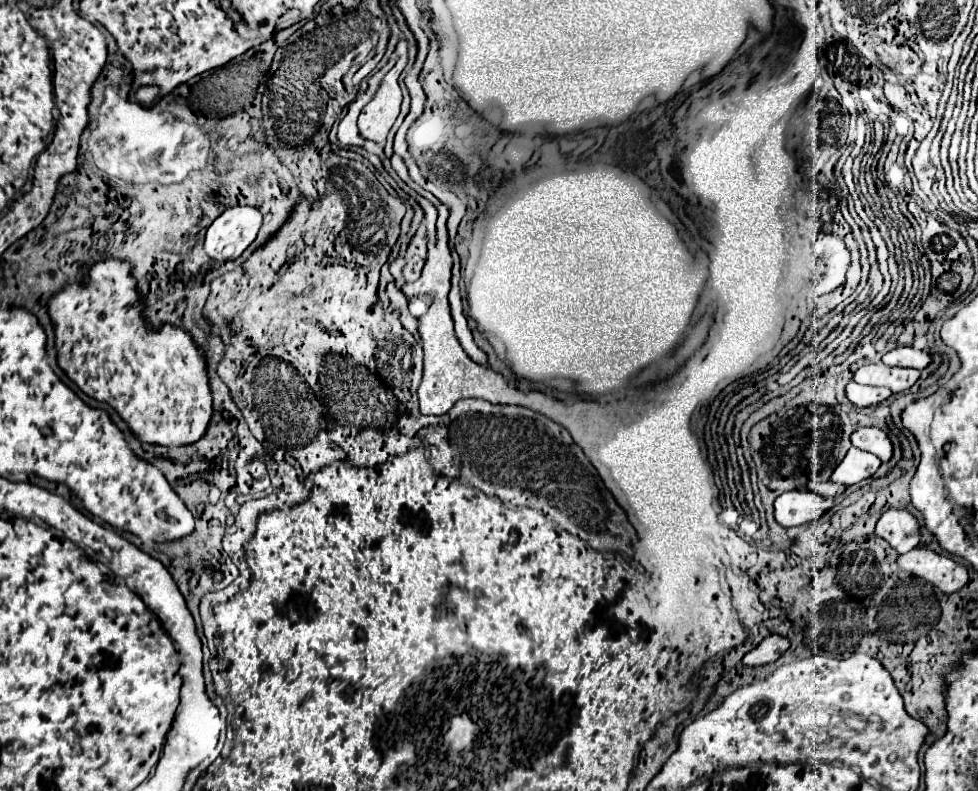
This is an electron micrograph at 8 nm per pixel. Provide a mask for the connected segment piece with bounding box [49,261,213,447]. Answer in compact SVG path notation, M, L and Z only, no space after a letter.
M99 261L95 263L89 273L87 273L87 283L81 285L69 285L65 287L61 293L53 295L49 299L49 317L55 325L55 333L57 333L57 359L59 359L59 367L69 375L71 381L75 381L79 385L81 391L85 391L89 397L97 399L97 401L105 401L109 403L131 427L131 431L143 441L143 443L153 443L163 446L179 447L179 445L189 445L197 439L203 437L207 423L211 419L213 407L211 407L211 391L209 391L209 381L207 381L207 371L205 371L205 357L201 351L197 351L195 343L191 341L191 337L187 335L187 331L183 329L175 329L173 325L163 325L161 331L151 331L145 317L141 315L141 305L137 303L137 293L135 293L135 279L129 277L129 263L123 261Z

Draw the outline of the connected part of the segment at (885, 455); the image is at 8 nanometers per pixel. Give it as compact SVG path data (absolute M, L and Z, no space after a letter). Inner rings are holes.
M861 427L861 429L853 431L851 443L857 449L863 449L863 451L877 455L881 461L889 461L891 453L893 453L893 447L891 447L887 433L881 431L879 427Z

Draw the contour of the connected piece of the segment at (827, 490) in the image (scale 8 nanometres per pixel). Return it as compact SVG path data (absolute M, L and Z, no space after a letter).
M811 481L807 487L809 487L811 491L815 491L815 493L819 493L819 495L825 497L825 499L835 499L837 495L841 495L841 493L845 491L845 487L841 487L841 485L837 485L837 483L831 483L831 481L827 481L827 483Z

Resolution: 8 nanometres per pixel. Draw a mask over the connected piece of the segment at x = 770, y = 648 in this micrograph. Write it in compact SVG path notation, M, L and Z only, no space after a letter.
M771 633L755 649L751 649L743 657L743 665L757 667L757 665L763 665L763 663L777 661L787 649L789 649L789 639L787 637L781 637L777 633Z

